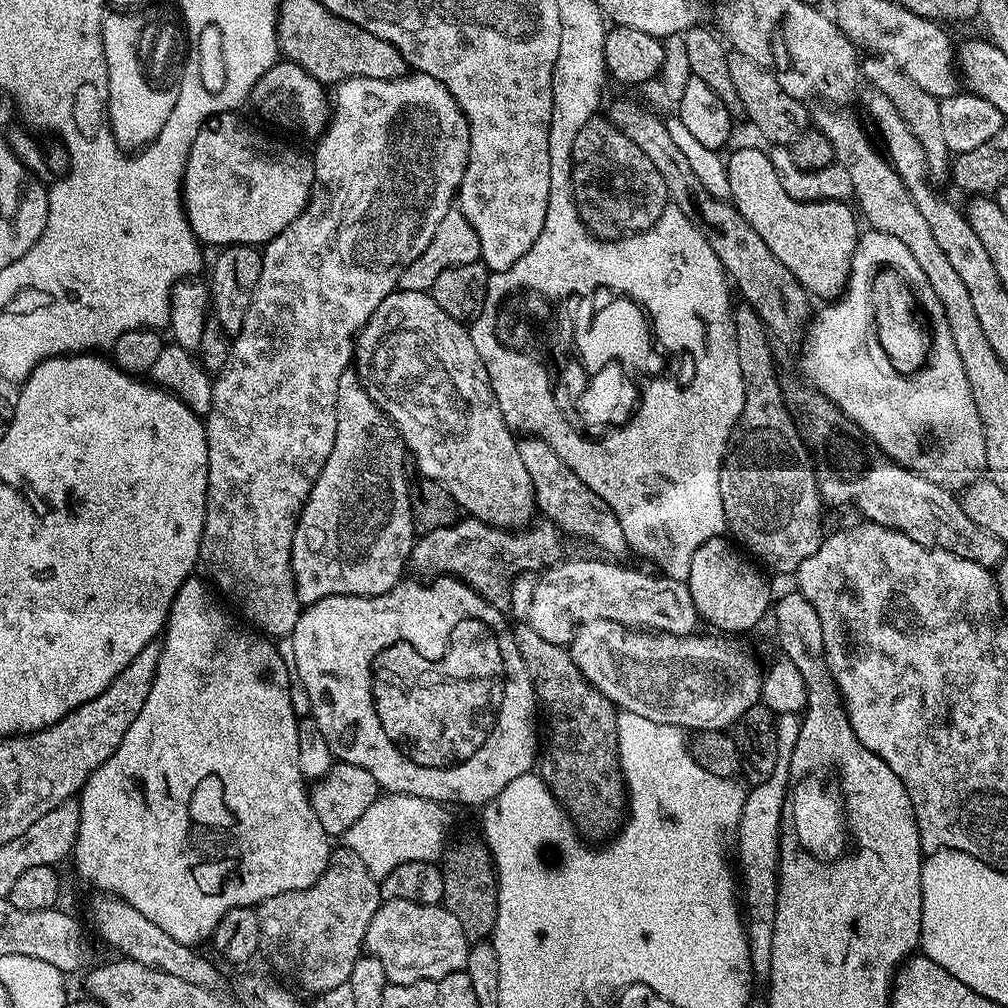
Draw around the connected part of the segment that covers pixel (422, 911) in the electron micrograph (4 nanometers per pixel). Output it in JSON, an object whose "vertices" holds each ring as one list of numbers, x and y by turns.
{"vertices":[[405,900,383,901,374,918,370,918,370,926,364,934,363,947,369,957,382,964,382,970,390,984,437,980,469,967,467,964,470,941,465,936,458,918,454,918,454,914,450,914,450,910,440,904,415,904]]}

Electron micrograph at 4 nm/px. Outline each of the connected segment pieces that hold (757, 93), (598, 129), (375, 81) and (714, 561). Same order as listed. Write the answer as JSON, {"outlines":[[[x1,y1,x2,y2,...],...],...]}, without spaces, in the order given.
{"outlines":[[[732,54,728,57,730,79,738,90,738,98,744,107,743,115,769,140,772,146,790,146,810,128,810,108,805,101,796,99,791,91,783,88,781,77,775,72,758,66,743,54]],[[593,118,578,130,578,142,574,142,572,151,572,183,571,191,576,191,577,205,588,207,592,216,605,220,612,228,621,228,621,233,633,234,647,230,656,223,665,208,660,202,652,208,642,210,638,204,638,196,642,194,644,182,634,182,634,178,646,168,654,166,622,130,618,130,607,118]],[[409,74,398,78,397,80,379,80,378,78,350,78,343,81,339,85,340,88,334,92,334,117,328,126,328,131,324,133,322,139,316,145,316,187,312,189,312,197,309,198,308,204,302,210,302,214,298,214,298,218,294,218,294,222,290,222,290,226,286,226,286,230,282,230,282,234,278,234,269,240,262,248,262,274,258,278,258,286,252,293,252,305,246,314,246,322,242,322,242,330,231,341,232,359,227,368,215,377,212,386,212,408,209,409,206,417,206,431,208,434,208,505,206,506,206,514,204,515,204,533,200,539,200,554,206,561,209,560,213,567,213,574,220,579,220,584,228,592,233,592,240,599,240,604,244,607,247,623,251,627,259,630,263,635,269,638,277,638,276,636,291,637,294,626,298,622,302,611,302,601,300,593,296,588,296,573,293,571,292,543,296,538,296,524,300,520,300,512,304,508,305,502,308,500,309,494,316,479,322,474,322,466,326,466,326,458,330,458,330,450,334,450,332,444,332,425,334,424,333,411,334,402,336,401,338,382,342,378,342,374,349,367,348,364,352,360,352,335,359,330,363,324,367,325,372,319,372,315,378,310,380,303,385,300,390,293,397,291,400,276,406,270,406,266,410,266,410,262,414,262,414,258,418,258,418,254,422,254,422,250,426,250,426,246,430,246,430,238,434,238,434,230,438,226,438,222,442,222,442,218,454,206,452,200,456,196,456,188,458,189,464,183,464,175,466,174,466,166,470,158,470,126,468,125,468,116,460,107,460,101,457,97,450,94,450,90,441,80,436,80,433,76,420,76,417,74]],[[715,536,694,550,686,583,697,617,703,623,705,620,720,634,738,634,734,632,748,632,763,616,769,615,768,584,760,577,761,569,755,563,747,564,745,557,726,541,724,536]]]}

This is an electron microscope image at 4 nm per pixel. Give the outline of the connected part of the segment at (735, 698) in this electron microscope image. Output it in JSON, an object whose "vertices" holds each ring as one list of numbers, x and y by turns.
{"vertices":[[594,618,590,620,581,621,573,631,572,641,570,642,569,656,574,662,576,669,579,671,585,682,591,685,605,700,609,700,613,707,619,711,627,712,631,717,648,719,653,725,665,724,668,727,676,726,678,723,690,724,696,732,722,732,726,728,738,720,739,722,745,717,747,710,753,708,759,703,764,693,765,677,760,674,760,666,750,650,749,646,736,642,734,638,727,638,724,636,698,636,698,633,691,632,686,635,674,635,672,632,657,632,655,630,634,629,624,623,612,622,609,619]]}

